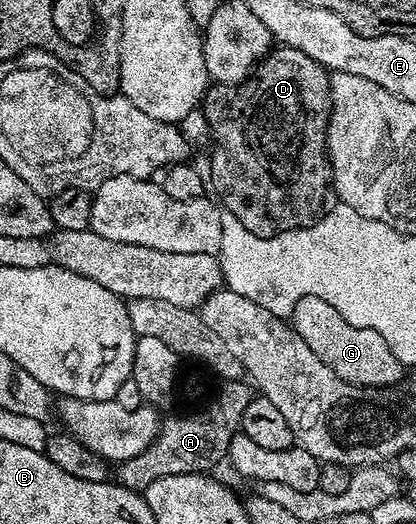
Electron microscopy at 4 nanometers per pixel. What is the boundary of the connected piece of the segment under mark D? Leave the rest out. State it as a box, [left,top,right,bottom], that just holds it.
[205,45,338,238]

